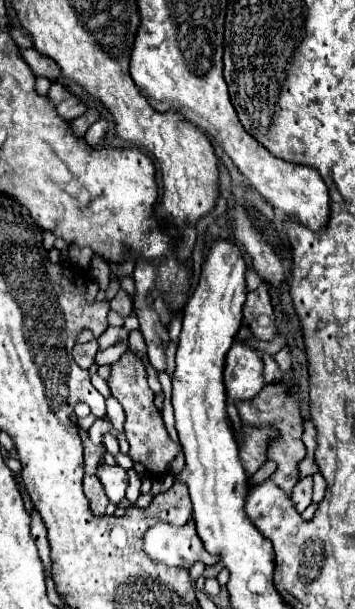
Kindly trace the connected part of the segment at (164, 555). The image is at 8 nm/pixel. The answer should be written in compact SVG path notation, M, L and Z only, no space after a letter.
M188 521L182 527L156 523L146 533L144 551L152 561L160 561L170 567L190 567L196 561L202 561L204 565L220 563L218 557L206 553L202 539L194 529L194 521Z

